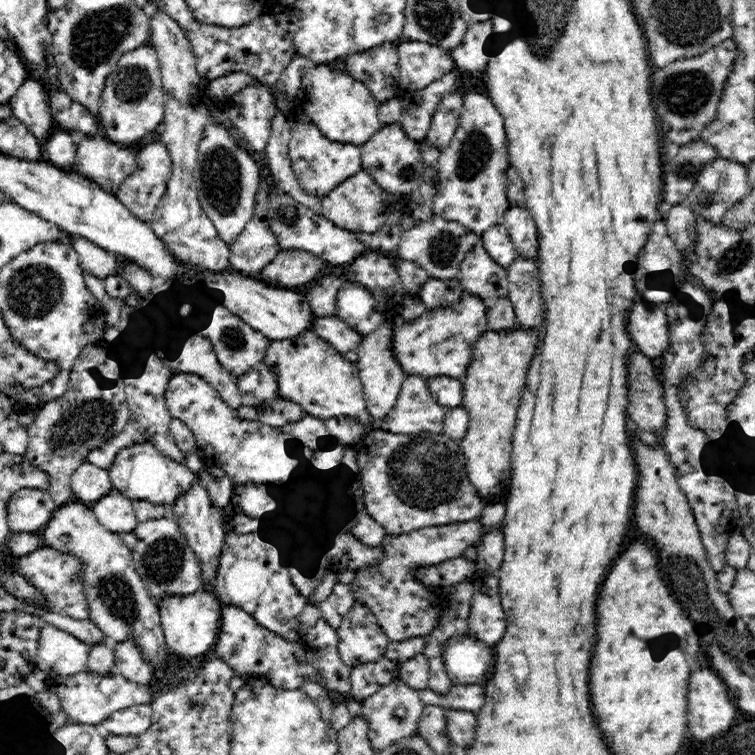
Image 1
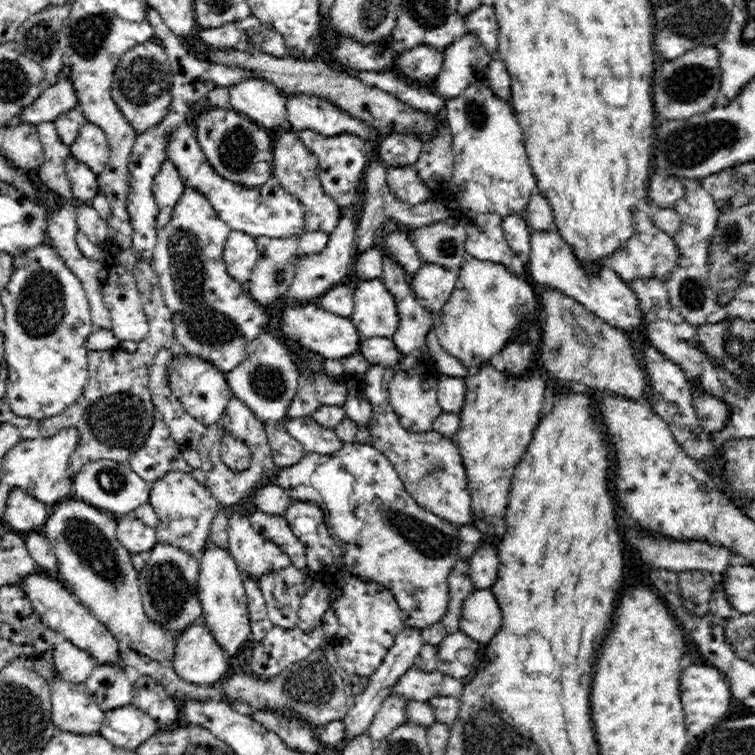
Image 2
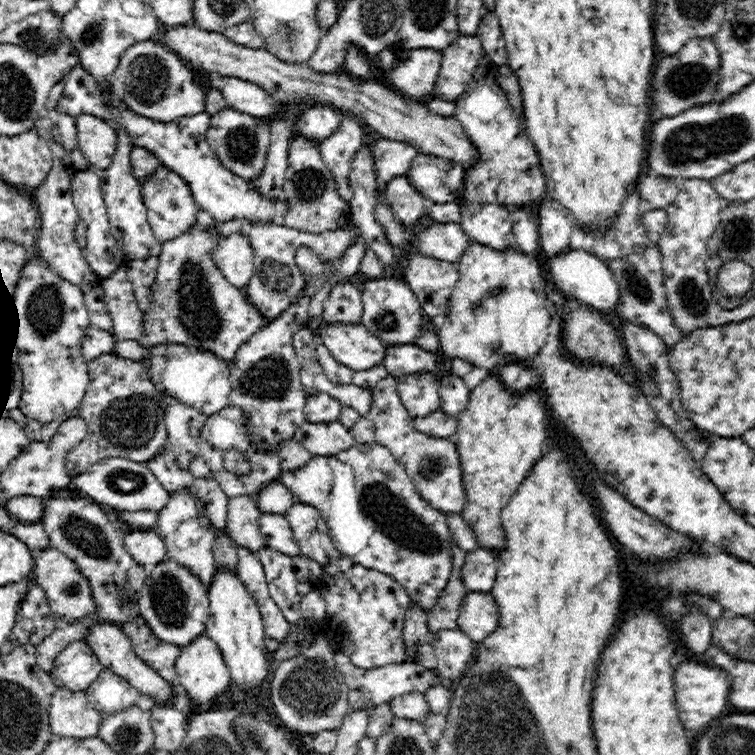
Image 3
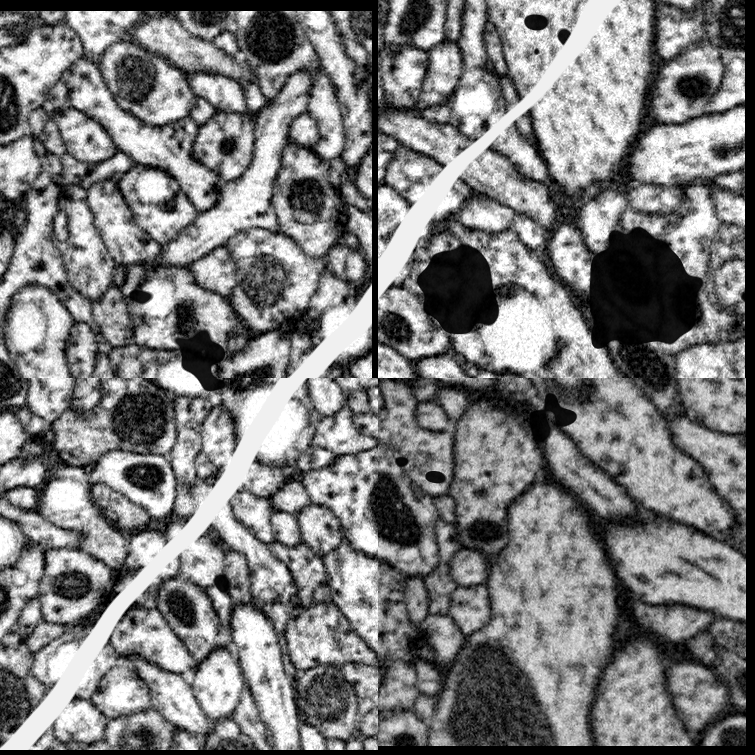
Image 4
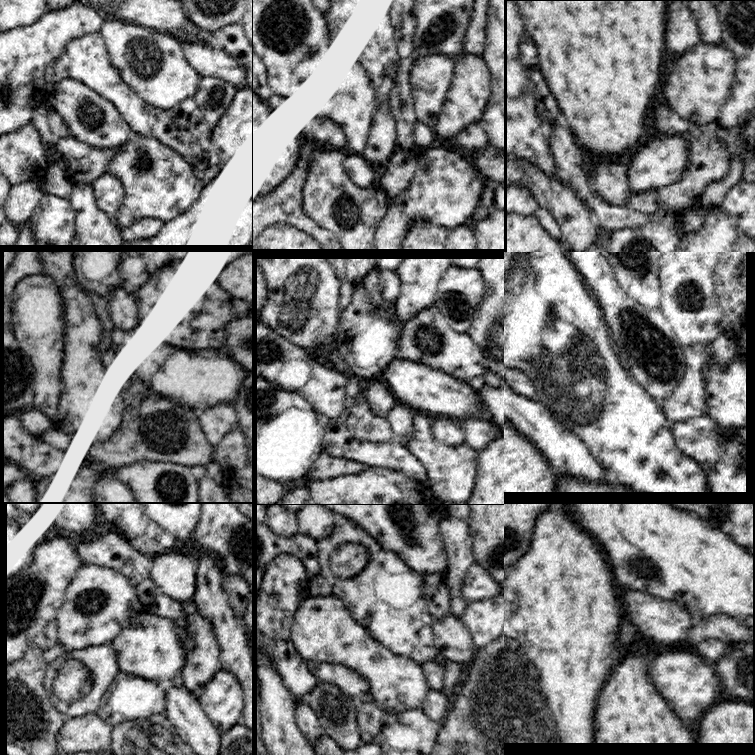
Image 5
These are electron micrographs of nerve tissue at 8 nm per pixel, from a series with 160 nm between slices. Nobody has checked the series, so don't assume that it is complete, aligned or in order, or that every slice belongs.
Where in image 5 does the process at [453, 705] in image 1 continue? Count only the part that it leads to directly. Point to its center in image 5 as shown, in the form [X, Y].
[350, 682]

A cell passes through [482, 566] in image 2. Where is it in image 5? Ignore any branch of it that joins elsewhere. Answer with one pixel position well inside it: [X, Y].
[479, 585]

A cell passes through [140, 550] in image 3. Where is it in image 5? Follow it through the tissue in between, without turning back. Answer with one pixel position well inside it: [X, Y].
[175, 576]

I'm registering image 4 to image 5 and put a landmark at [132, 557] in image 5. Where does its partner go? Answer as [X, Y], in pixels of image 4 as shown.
[118, 545]

